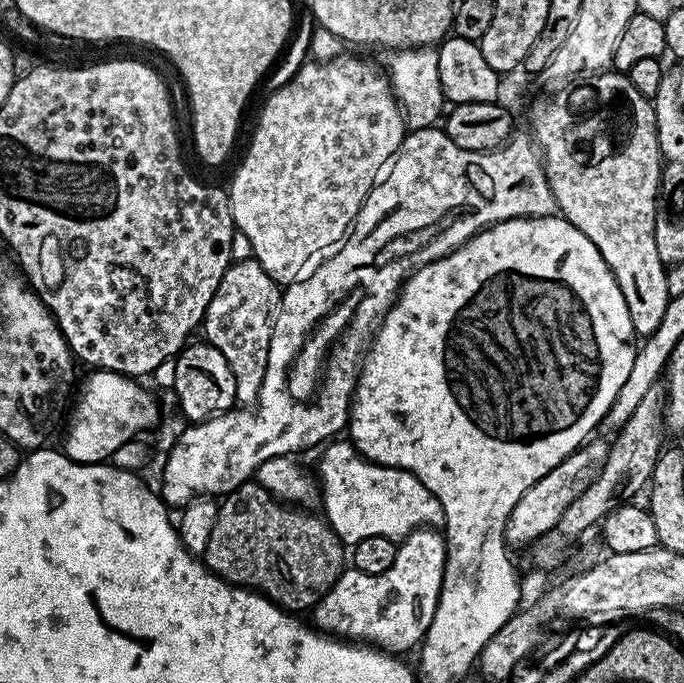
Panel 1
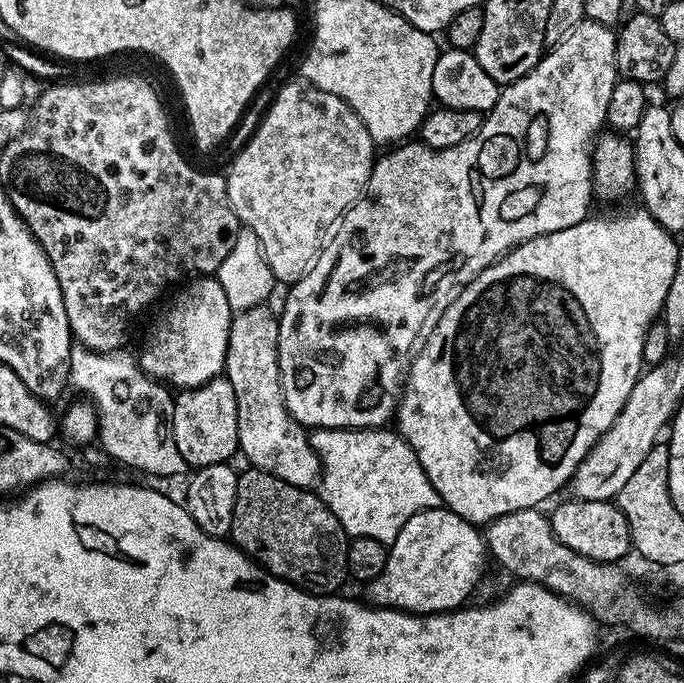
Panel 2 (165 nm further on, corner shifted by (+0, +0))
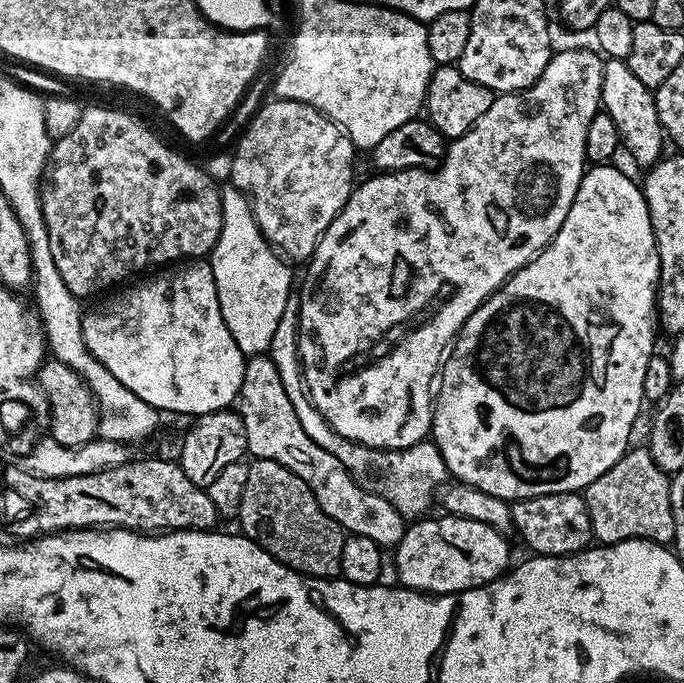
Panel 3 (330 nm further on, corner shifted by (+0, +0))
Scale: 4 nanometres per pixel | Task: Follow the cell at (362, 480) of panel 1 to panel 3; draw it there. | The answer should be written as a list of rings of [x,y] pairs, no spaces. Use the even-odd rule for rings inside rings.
[[[299,295],[288,297],[286,310],[282,310],[282,319],[278,321],[278,327],[274,329],[274,338],[270,338],[270,346],[266,355],[272,359],[274,366],[278,366],[278,378],[282,378],[282,386],[286,386],[286,394],[290,394],[290,402],[294,406],[294,414],[298,414],[298,422],[302,422],[302,430],[322,446],[322,450],[334,454],[342,466],[357,478],[364,478],[369,472],[376,479],[375,491],[395,506],[404,517],[411,517],[412,508],[420,504],[427,496],[435,497],[449,483],[448,467],[438,450],[438,446],[431,439],[418,442],[409,448],[390,448],[381,450],[368,448],[365,444],[359,444],[346,439],[342,434],[334,432],[322,418],[320,411],[313,406],[312,401],[306,395],[304,386],[304,370],[300,367],[300,351],[298,350],[298,326],[297,319],[300,315]]]

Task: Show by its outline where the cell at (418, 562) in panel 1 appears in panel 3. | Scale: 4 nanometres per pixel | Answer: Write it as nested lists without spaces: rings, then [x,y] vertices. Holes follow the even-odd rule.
[[[439,515],[433,520],[409,523],[400,541],[394,545],[396,576],[400,579],[397,581],[403,587],[445,596],[489,584],[508,571],[509,537],[505,533],[461,516]]]

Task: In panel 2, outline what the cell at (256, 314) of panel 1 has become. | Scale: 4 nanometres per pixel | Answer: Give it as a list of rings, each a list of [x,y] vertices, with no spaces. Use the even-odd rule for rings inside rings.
[[[268,306],[247,308],[245,312],[237,312],[232,317],[223,375],[228,377],[230,386],[234,386],[234,402],[238,402],[238,452],[241,457],[244,455],[248,459],[247,463],[251,467],[274,474],[282,478],[282,482],[290,482],[290,486],[312,490],[320,483],[320,459],[310,446],[309,433],[304,425],[298,423],[284,405],[284,391],[278,366],[279,329],[277,313],[271,312]]]

